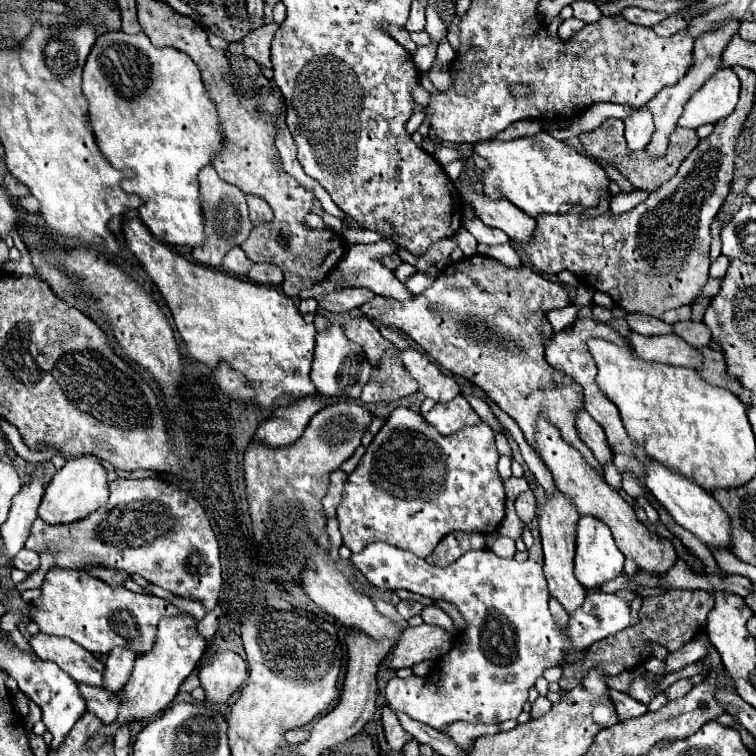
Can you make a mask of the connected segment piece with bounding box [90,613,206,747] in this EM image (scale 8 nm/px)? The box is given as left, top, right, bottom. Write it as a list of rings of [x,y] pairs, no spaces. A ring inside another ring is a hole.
[[[186,613],[160,619],[152,651],[146,653],[146,655],[140,655],[136,659],[134,671],[132,671],[128,683],[124,685],[124,691],[118,693],[118,697],[120,697],[120,719],[116,719],[116,723],[112,727],[106,725],[106,729],[98,731],[90,745],[98,747],[100,743],[104,743],[104,739],[112,739],[116,729],[122,727],[124,723],[130,723],[134,719],[136,721],[154,719],[158,713],[162,713],[174,701],[182,681],[194,671],[194,667],[198,665],[198,661],[202,659],[202,655],[206,651],[206,639],[198,633],[196,625],[198,625],[198,621],[190,615],[186,615]]]

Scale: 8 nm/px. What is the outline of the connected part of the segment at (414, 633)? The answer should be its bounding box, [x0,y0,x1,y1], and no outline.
[390,625,452,667]

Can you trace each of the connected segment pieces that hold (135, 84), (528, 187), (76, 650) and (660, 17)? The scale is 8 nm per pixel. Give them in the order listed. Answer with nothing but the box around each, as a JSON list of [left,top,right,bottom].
[[82,31,226,247],[474,131,608,217],[30,633,104,687],[622,7,668,27]]

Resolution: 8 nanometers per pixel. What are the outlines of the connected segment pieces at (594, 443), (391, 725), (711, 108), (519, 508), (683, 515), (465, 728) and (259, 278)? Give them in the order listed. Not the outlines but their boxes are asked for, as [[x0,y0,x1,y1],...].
[[576,409,612,465],[382,705,412,751],[678,69,740,129],[516,489,536,523],[644,459,730,547],[448,723,500,751],[248,263,284,285]]

